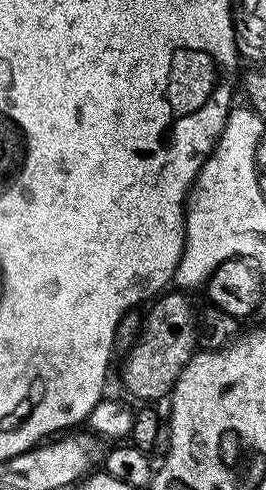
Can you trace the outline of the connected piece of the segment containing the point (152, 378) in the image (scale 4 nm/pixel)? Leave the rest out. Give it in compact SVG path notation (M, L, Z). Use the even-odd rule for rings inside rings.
M166 291L161 294L149 306L142 322L142 330L136 339L136 343L131 347L129 353L125 354L122 365L122 385L134 397L139 397L142 403L156 403L161 399L169 398L171 391L174 389L176 379L180 379L180 371L193 359L198 345L198 330L196 328L196 309L190 306L190 301L185 292Z

